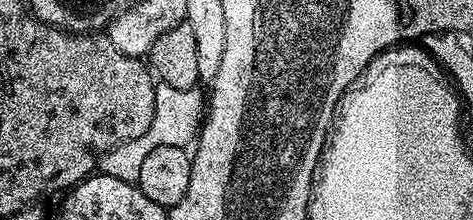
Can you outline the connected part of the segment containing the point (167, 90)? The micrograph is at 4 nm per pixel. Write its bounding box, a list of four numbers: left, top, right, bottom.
[97,84,205,183]

